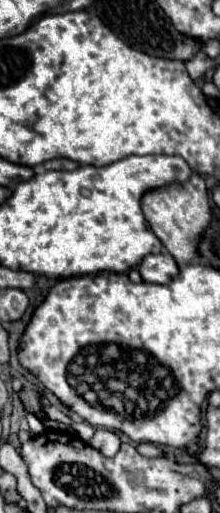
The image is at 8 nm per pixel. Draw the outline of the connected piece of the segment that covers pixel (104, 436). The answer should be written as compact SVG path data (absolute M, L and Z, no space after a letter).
M97 428L95 436L91 440L91 446L97 448L101 454L105 456L113 456L117 454L117 450L121 448L121 440L113 430L105 430L105 428Z

